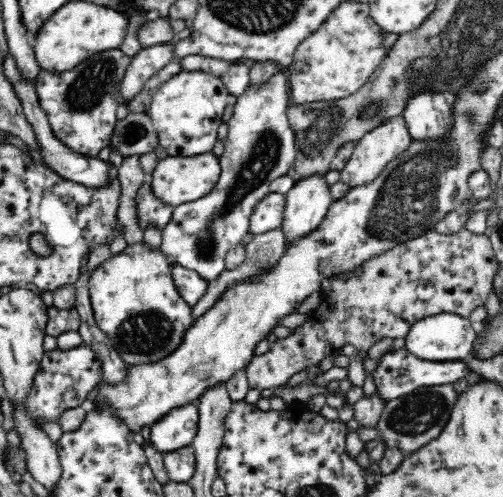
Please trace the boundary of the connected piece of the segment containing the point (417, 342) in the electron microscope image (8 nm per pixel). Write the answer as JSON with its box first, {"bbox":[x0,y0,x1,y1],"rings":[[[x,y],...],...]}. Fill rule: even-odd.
{"bbox":[405,313,478,361],"rings":[[[437,313],[430,317],[424,317],[411,325],[408,335],[405,337],[405,348],[412,355],[423,360],[471,361],[471,351],[476,339],[478,339],[478,333],[474,331],[468,318],[455,313]]]}

